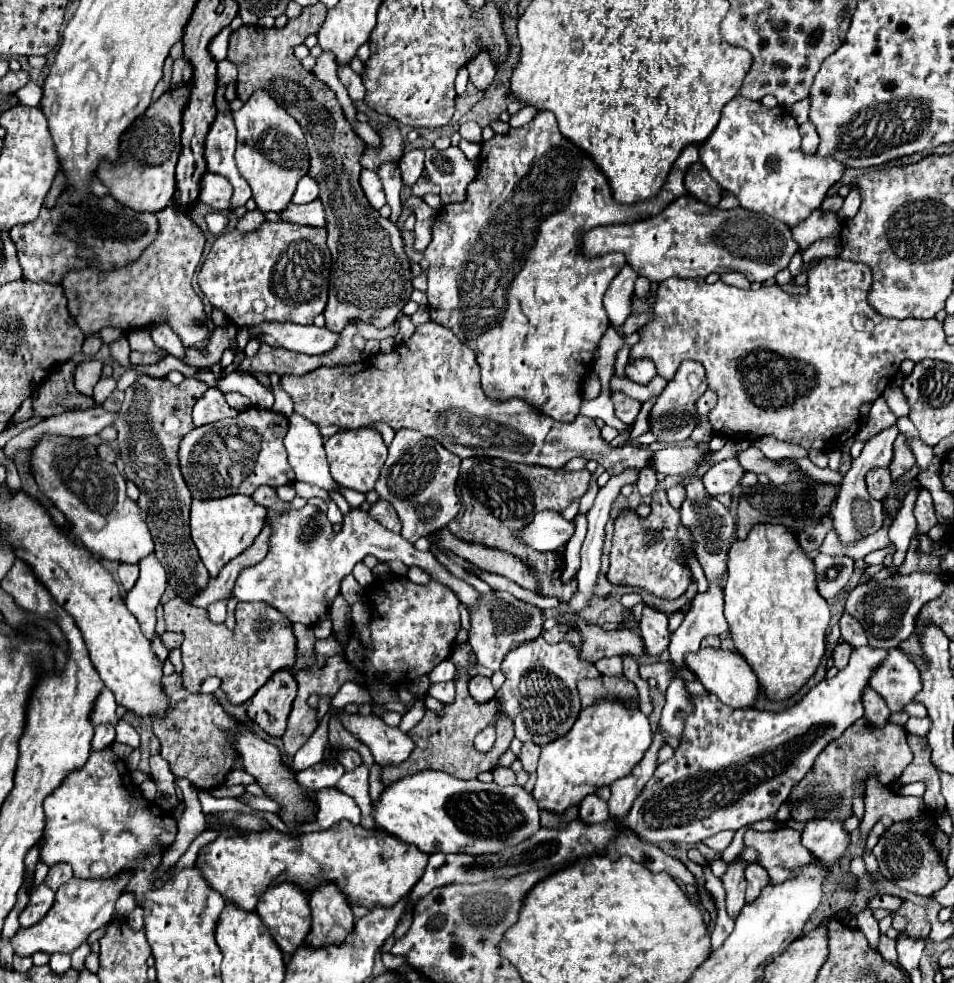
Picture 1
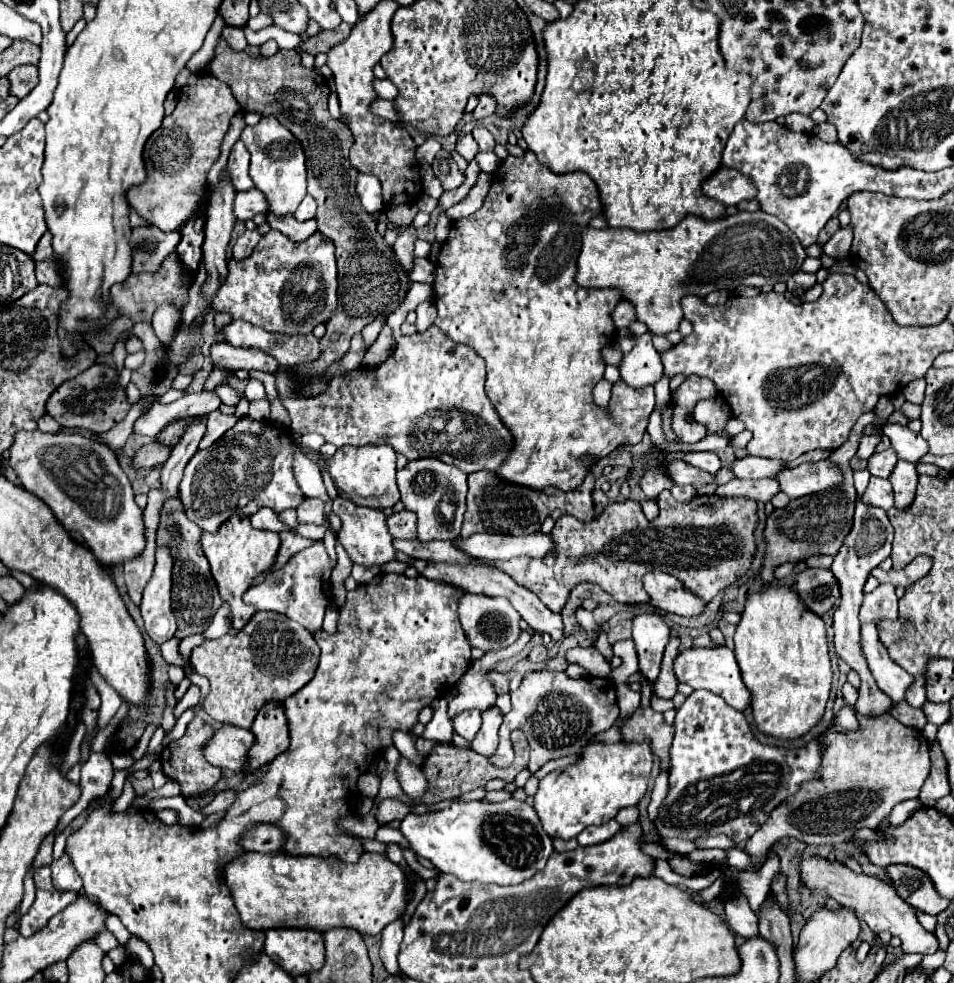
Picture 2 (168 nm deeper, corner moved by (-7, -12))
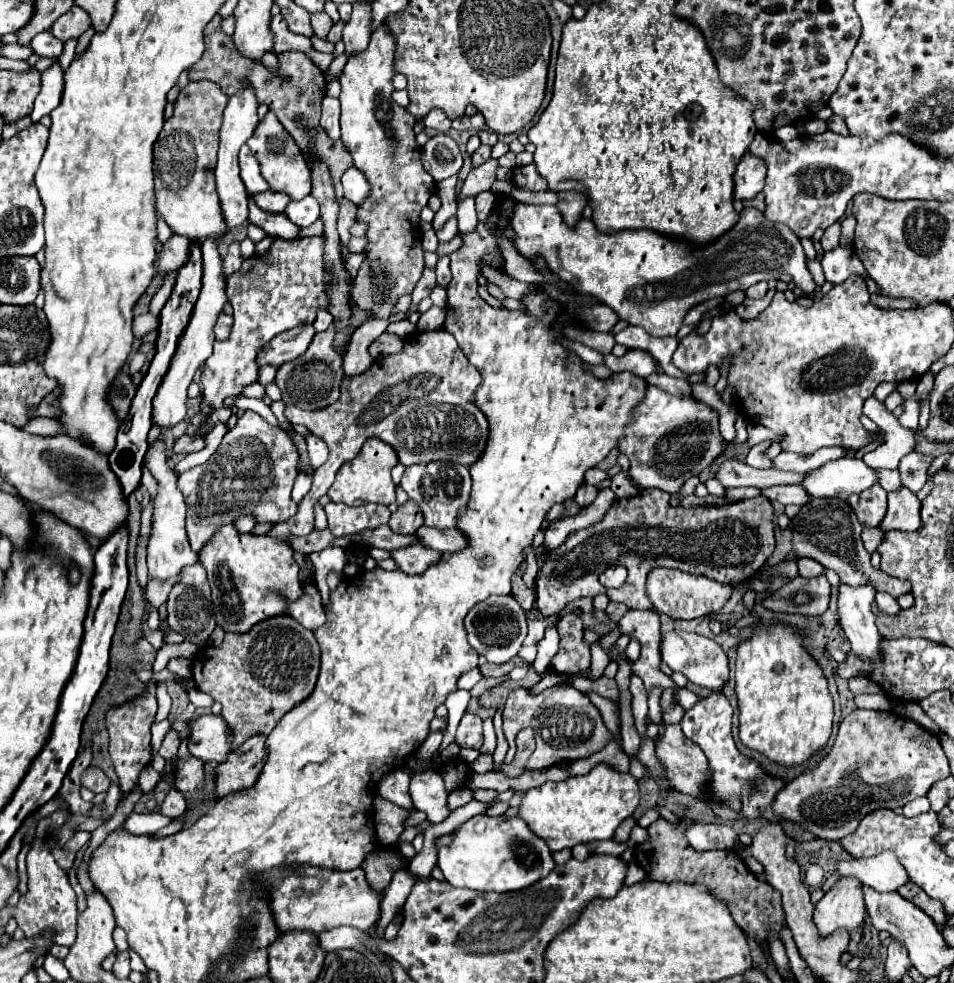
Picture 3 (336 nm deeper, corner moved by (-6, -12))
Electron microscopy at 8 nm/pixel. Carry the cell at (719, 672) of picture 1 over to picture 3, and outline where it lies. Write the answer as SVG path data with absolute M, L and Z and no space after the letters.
M667 632L661 638L661 658L663 662L673 670L687 676L689 682L701 686L701 688L723 688L729 680L729 660L723 648L697 632Z

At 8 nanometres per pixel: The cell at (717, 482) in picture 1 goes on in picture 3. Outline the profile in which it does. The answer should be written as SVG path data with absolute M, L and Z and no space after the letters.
M773 486L773 488L765 488L763 496L771 498L771 500L779 500L781 504L797 504L803 506L805 502L809 502L809 494L805 494L803 486Z

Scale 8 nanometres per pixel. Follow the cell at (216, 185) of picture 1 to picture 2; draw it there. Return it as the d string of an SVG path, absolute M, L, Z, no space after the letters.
M252 188L248 192L236 192L232 210L234 210L234 216L244 222L244 220L254 218L260 212L268 212L268 204L266 204L264 196L258 194L256 188Z

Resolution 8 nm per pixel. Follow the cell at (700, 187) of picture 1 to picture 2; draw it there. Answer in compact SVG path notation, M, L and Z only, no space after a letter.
M720 168L702 182L702 192L724 206L736 206L742 200L752 200L756 196L754 190L756 188L746 176L730 168Z

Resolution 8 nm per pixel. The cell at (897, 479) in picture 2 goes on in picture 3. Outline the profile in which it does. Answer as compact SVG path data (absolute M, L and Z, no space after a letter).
M901 488L897 492L889 492L889 510L879 528L883 532L891 532L891 530L915 532L921 526L919 510L921 510L921 502L911 490Z

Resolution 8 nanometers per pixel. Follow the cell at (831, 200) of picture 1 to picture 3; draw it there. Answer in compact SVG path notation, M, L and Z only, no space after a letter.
M835 222L833 226L829 226L829 228L825 230L825 234L823 234L823 238L821 238L821 246L823 246L825 252L829 252L829 250L833 250L833 248L839 246L839 234L841 234L839 222Z

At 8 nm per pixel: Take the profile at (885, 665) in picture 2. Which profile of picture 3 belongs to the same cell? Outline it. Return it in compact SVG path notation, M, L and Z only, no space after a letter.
M839 586L839 600L837 600L837 612L839 612L839 624L851 642L851 650L867 660L879 656L879 644L881 634L875 626L875 616L871 612L871 604L875 600L875 590L871 586Z

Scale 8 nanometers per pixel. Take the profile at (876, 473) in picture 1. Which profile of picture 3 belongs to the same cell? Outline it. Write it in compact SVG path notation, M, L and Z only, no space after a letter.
M875 484L871 490L865 490L859 496L855 516L863 526L879 526L885 512L887 512L887 492L879 484Z

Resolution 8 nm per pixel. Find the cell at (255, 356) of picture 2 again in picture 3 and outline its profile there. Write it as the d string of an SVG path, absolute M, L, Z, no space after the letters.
M299 326L293 330L287 330L285 334L275 336L257 356L259 366L265 364L273 364L273 366L281 366L283 362L295 360L299 358L307 346L311 344L315 336L315 328L313 326Z

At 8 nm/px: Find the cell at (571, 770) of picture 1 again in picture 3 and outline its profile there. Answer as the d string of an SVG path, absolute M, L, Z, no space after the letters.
M597 764L587 776L545 782L543 786L525 792L517 816L527 822L533 834L545 840L551 852L559 852L577 844L613 838L615 828L635 812L639 798L639 784L631 774L621 774L607 764Z

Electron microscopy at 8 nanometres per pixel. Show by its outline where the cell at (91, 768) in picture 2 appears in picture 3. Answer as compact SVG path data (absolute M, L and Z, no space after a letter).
M87 768L81 776L81 782L83 782L85 788L93 790L95 794L97 792L107 792L107 788L109 788L109 778L99 768Z

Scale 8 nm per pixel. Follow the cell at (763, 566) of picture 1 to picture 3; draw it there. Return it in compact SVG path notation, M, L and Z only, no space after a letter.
M785 624L775 626L759 626L753 636L739 644L735 662L735 678L737 678L737 704L739 704L739 740L767 756L771 762L779 766L799 766L807 762L813 754L825 748L831 726L833 726L833 698L827 690L827 678L821 672L821 666L809 656L803 646L803 632Z

